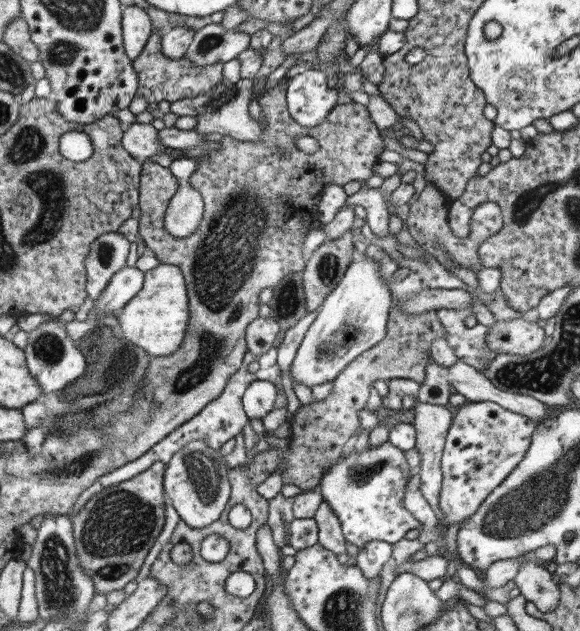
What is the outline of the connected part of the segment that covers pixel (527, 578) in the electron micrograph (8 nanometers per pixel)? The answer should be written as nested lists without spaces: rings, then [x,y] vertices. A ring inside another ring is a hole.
[[[523,561],[523,566],[514,580],[520,595],[532,602],[540,612],[552,612],[559,606],[562,597],[556,576],[534,562]]]

